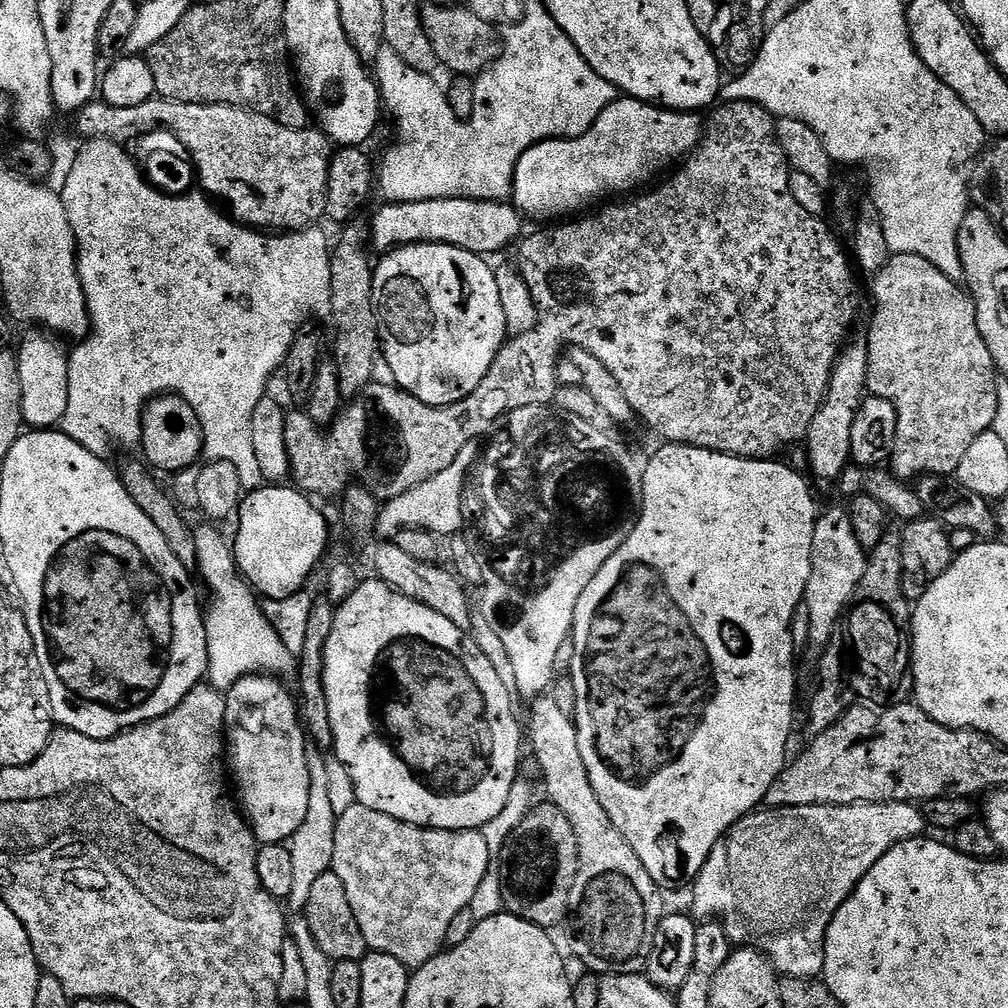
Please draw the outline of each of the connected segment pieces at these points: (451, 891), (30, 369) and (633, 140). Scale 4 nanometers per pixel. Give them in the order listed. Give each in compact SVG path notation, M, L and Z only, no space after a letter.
M352 804L350 810L339 813L336 817L336 833L334 834L334 862L332 871L338 874L342 886L346 886L346 898L350 902L350 910L354 910L354 918L358 918L358 930L362 930L362 938L366 938L369 949L382 954L391 954L398 958L398 962L405 964L410 970L415 970L430 962L445 947L446 932L453 919L462 910L469 908L471 899L478 891L478 886L486 878L488 868L494 863L490 856L489 847L483 831L462 830L451 832L450 830L438 830L437 828L419 828L417 824L407 824L398 818L390 818L390 814L382 814L378 810L370 810L370 806Z
M32 330L20 344L16 356L20 379L20 415L23 423L32 430L52 430L63 421L66 406L70 402L70 378L68 377L69 349L59 344L57 337Z
M618 98L614 103L608 104L606 110L602 110L602 114L588 132L563 140L543 140L526 150L512 179L511 203L525 217L537 216L538 219L544 220L540 222L552 222L557 218L568 218L573 214L583 213L588 210L583 208L588 208L591 204L599 205L603 196L620 198L623 197L620 196L623 192L635 193L639 184L646 183L663 168L671 169L677 162L695 152L702 135L700 118L699 115L690 112L671 112L669 108L658 108L645 100Z

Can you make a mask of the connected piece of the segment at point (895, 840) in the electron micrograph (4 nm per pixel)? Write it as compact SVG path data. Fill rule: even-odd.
M915 803L815 804L814 806L807 806L807 809L808 812L796 812L796 816L800 816L800 820L804 820L804 824L808 824L808 820L812 820L812 836L804 836L804 840L776 840L776 836L772 836L772 840L752 840L752 832L740 832L740 828L734 825L736 836L724 837L728 842L728 848L724 848L724 852L720 852L720 848L714 846L714 850L710 854L712 864L720 864L720 860L732 860L732 876L728 876L728 880L732 880L732 884L728 884L728 888L724 888L724 884L716 884L716 880L708 880L708 884L704 884L704 888L700 888L700 904L704 904L704 912L708 912L708 908L712 908L712 912L716 913L718 918L722 918L724 929L733 945L744 946L749 942L754 942L756 951L763 952L764 955L772 961L777 973L779 973L781 977L794 980L815 980L823 973L824 939L828 933L830 922L834 918L834 914L837 910L847 902L853 890L860 885L862 877L865 876L891 848L907 840L915 840L923 837L926 832L924 813Z

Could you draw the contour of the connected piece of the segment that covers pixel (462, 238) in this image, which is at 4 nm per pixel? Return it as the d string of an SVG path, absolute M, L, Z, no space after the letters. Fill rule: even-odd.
M451 196L426 202L388 202L383 206L385 208L370 220L370 244L380 254L387 254L405 244L449 244L473 252L476 256L492 258L495 252L510 247L512 243L513 247L522 236L521 213L511 203L499 200L469 200Z

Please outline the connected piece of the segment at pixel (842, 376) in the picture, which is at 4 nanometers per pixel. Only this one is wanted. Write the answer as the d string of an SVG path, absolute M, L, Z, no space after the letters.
M864 342L851 344L849 343L836 359L830 386L824 396L824 404L818 410L818 414L814 414L814 422L810 422L806 441L807 467L812 467L813 474L824 484L835 485L852 464L850 437L854 431L854 418L868 392L868 367L870 366L868 345Z

